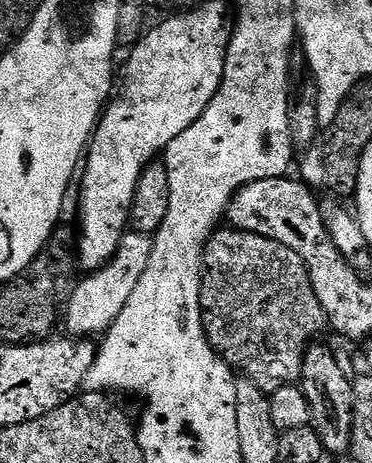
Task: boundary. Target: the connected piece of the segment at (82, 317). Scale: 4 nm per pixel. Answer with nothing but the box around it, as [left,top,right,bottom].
[62,232,152,339]

